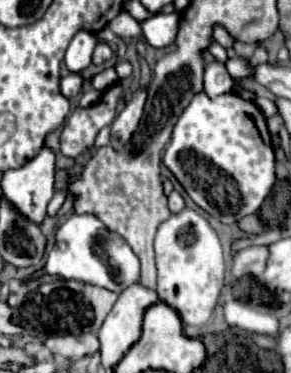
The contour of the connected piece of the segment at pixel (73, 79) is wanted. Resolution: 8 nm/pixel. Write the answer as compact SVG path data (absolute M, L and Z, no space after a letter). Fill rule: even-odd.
M69 73L67 77L61 79L61 93L65 97L73 97L73 95L79 93L81 85L83 85L83 77L77 75L77 73Z

